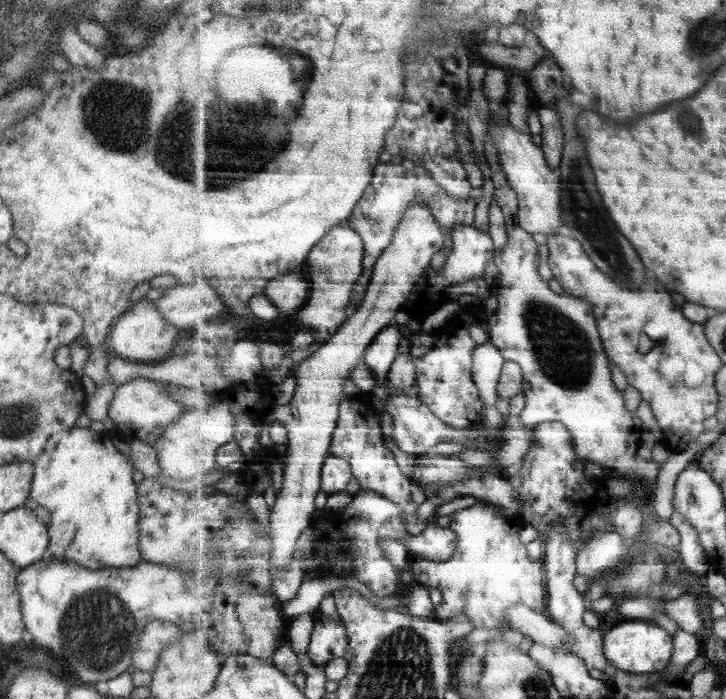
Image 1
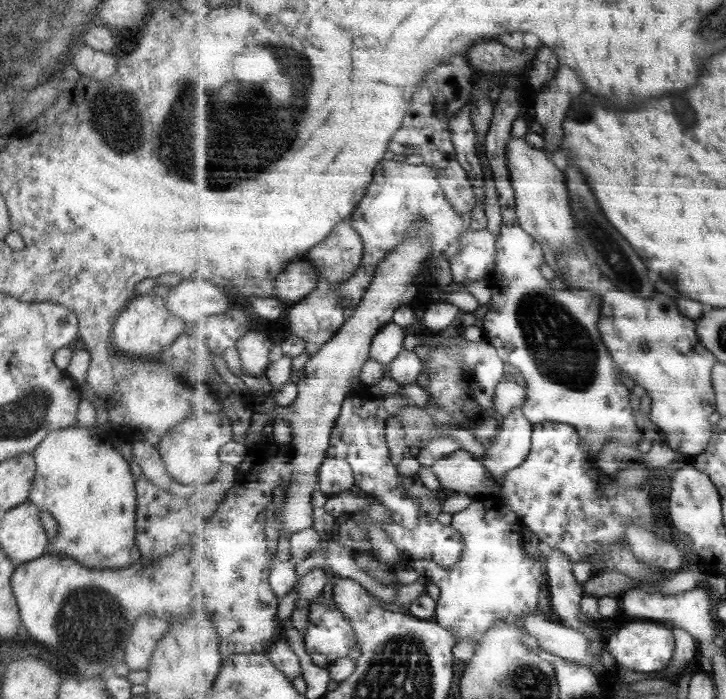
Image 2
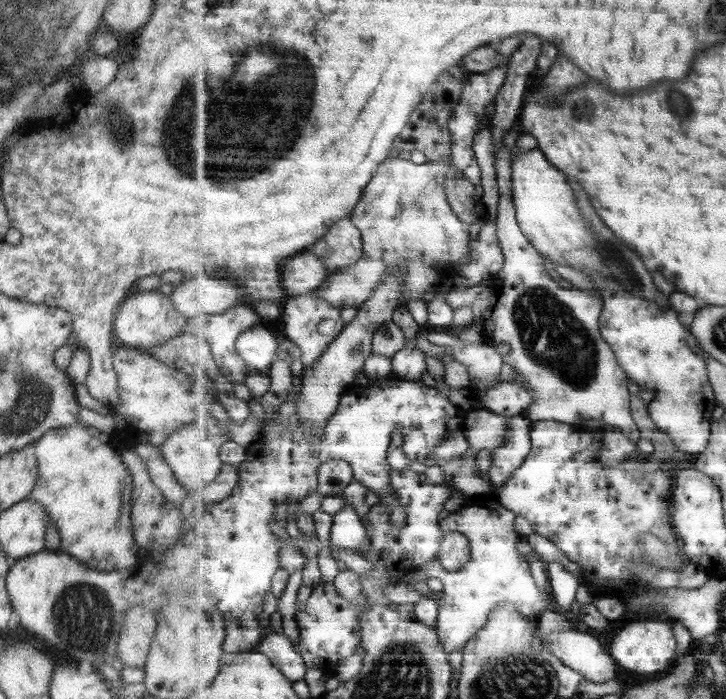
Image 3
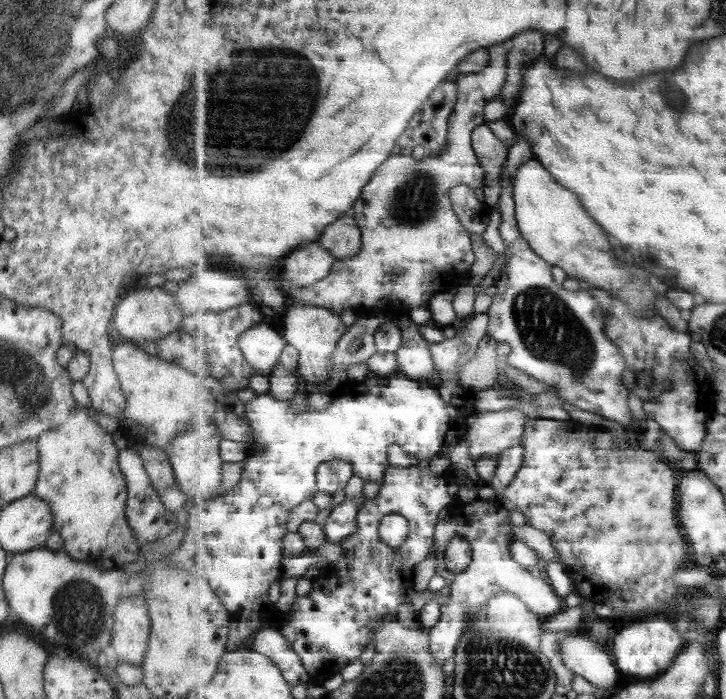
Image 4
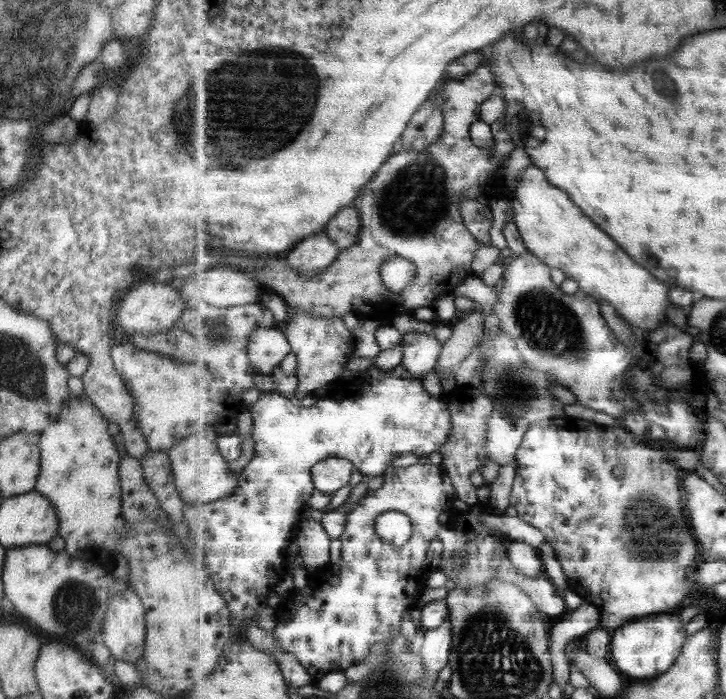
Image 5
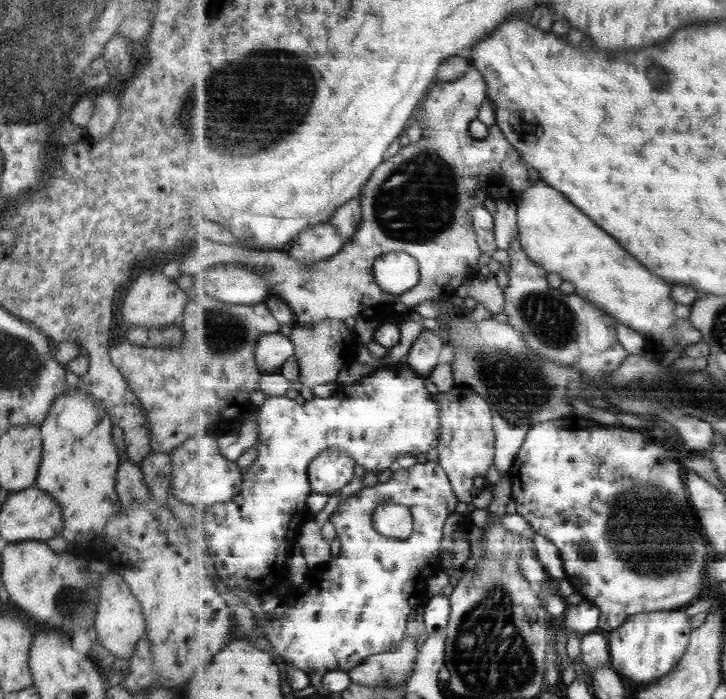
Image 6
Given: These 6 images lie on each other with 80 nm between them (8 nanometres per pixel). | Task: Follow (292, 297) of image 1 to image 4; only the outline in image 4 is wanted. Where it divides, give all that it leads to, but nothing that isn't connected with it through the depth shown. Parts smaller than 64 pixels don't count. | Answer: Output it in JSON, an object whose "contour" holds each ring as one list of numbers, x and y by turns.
{"contour":[[315,241,286,256,282,268,289,282,304,287,327,278,335,261,336,256,321,241]]}

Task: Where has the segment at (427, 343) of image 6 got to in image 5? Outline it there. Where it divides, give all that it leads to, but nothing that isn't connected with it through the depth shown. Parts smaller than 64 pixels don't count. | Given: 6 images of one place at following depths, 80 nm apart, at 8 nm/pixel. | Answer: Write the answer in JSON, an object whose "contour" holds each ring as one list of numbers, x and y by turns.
{"contour":[[409,332,405,335,405,345,402,365,415,375,415,378,424,378,425,374,436,371,438,360,444,345,435,335,427,332]]}

